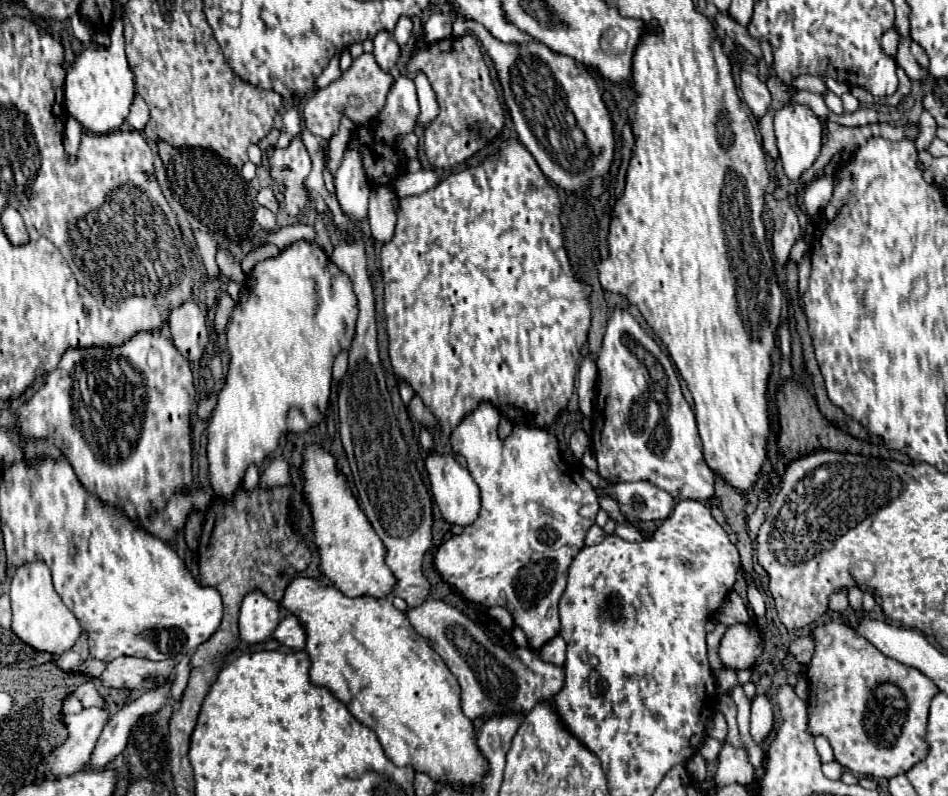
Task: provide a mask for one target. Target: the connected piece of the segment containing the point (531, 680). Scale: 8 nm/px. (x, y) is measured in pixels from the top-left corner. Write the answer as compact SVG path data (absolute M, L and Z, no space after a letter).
M427 600L419 608L409 608L407 618L417 634L429 640L429 646L443 658L451 674L459 680L461 708L469 720L521 714L521 710L529 712L541 700L559 694L565 684L563 668L543 662L535 652L531 654L531 648L525 646L519 646L513 652L495 644L491 646L483 630L473 620L441 600Z

